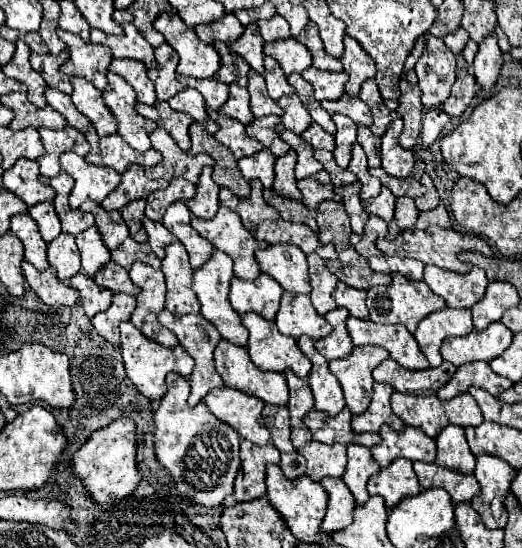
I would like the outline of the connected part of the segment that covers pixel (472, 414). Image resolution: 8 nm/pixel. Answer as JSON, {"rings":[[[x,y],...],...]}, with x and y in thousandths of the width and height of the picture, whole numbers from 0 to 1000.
{"rings":[[[757,714],[753,724],[749,724],[749,743],[757,750],[761,761],[768,761],[776,768],[776,776],[787,776],[787,779],[803,779],[807,786],[814,786],[822,797],[837,797],[841,786],[849,779],[856,779],[860,772],[872,772],[872,776],[883,776],[883,779],[895,779],[895,776],[918,776],[925,768],[925,757],[921,757],[921,746],[914,743],[914,732],[906,728],[906,721],[898,717],[883,717],[860,732],[849,732],[841,728],[837,721],[814,721],[814,724],[803,724],[803,721],[784,721],[784,717],[764,717]]]}

